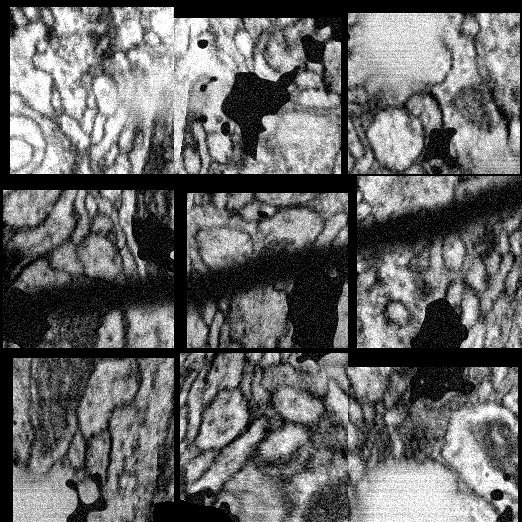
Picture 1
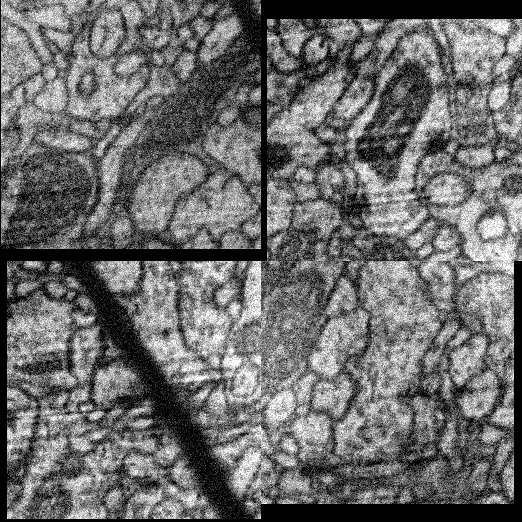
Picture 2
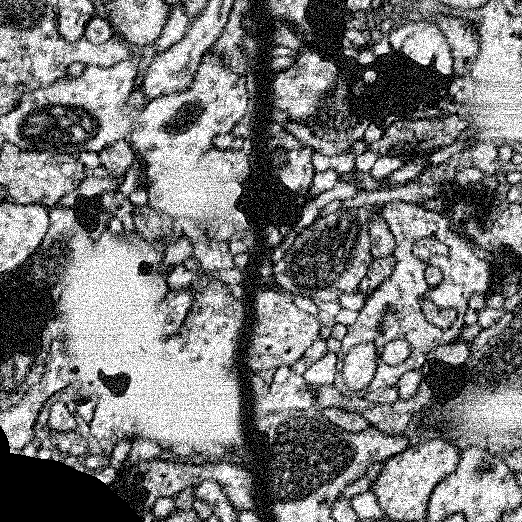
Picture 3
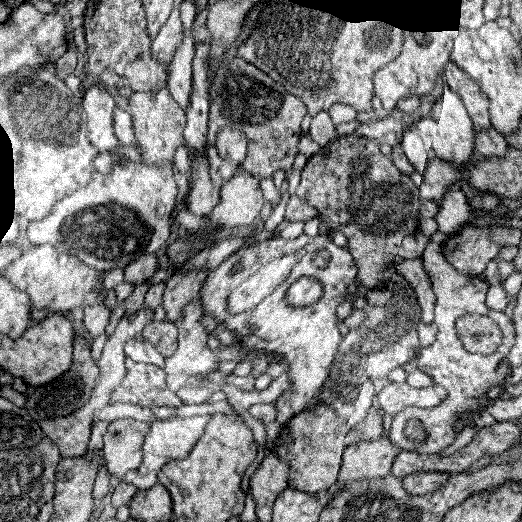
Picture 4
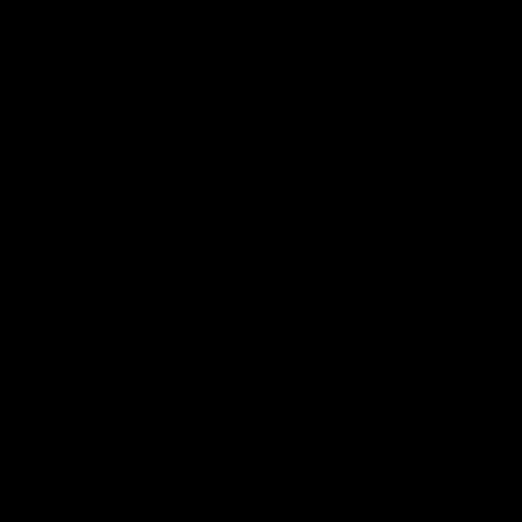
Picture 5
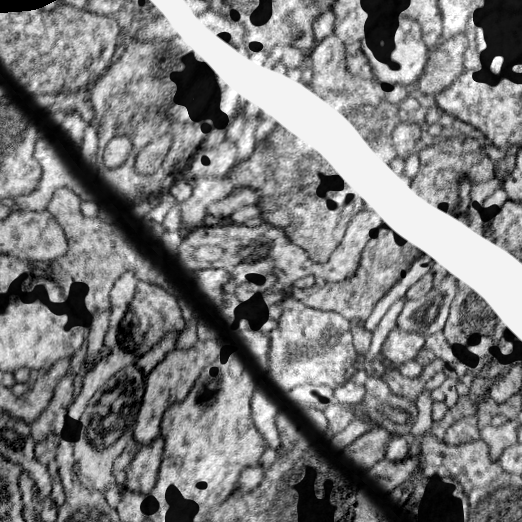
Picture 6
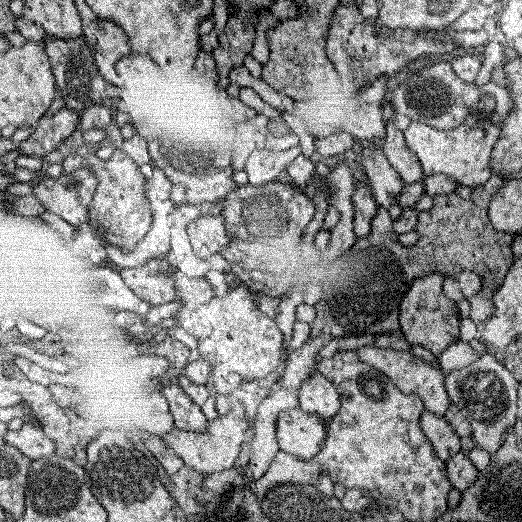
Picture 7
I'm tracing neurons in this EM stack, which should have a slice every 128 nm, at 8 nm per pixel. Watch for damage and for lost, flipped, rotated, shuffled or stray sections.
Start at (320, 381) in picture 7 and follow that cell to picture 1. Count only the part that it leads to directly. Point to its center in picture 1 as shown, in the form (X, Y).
(227, 370)

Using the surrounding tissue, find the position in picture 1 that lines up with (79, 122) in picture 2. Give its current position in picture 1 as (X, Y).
(340, 390)

